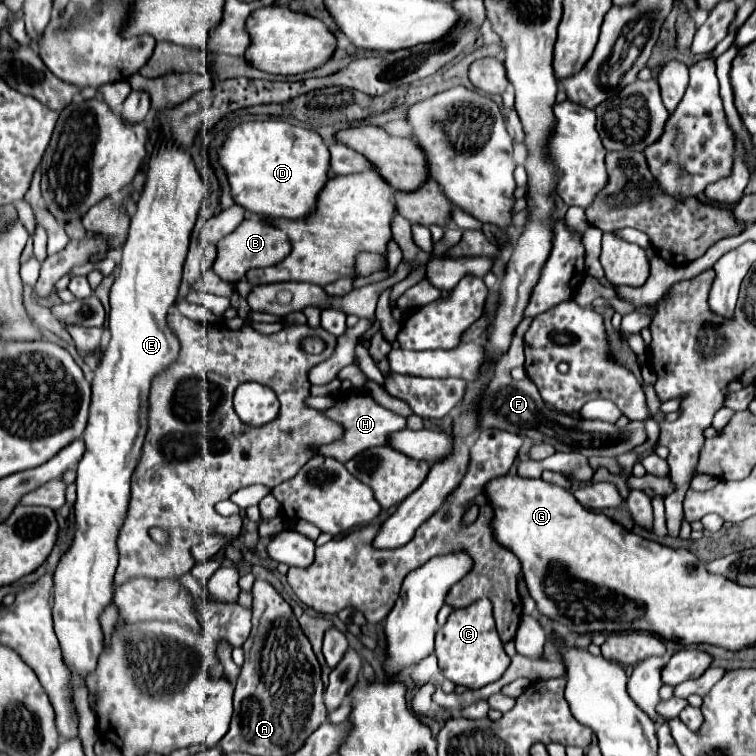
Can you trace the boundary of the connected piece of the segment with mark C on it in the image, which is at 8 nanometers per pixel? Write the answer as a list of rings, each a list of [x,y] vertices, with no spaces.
[[[479,599],[465,609],[455,609],[447,623],[435,635],[435,655],[439,659],[439,669],[445,679],[453,681],[455,685],[465,685],[471,689],[479,689],[487,683],[501,679],[507,671],[511,659],[503,649],[503,641],[497,635],[491,601]]]

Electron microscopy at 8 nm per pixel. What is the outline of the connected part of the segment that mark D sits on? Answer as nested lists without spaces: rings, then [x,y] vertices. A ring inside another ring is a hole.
[[[271,119],[271,121],[243,123],[233,131],[229,131],[229,137],[221,147],[221,165],[227,171],[235,203],[241,205],[245,211],[267,219],[305,219],[315,213],[317,197],[329,181],[331,153],[317,131]]]

